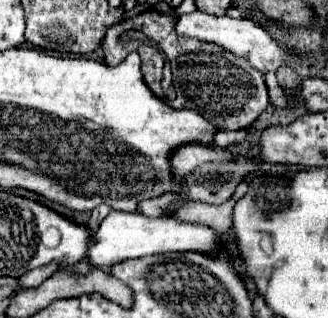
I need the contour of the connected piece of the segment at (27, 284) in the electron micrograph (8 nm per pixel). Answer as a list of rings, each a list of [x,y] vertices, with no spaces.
[[[46,264],[46,268],[34,268],[26,274],[22,274],[18,278],[18,290],[24,290],[24,288],[38,288],[38,284],[42,284],[42,280],[46,280],[50,274],[54,274],[60,266],[58,264]]]

